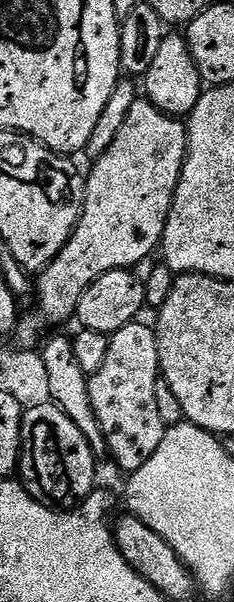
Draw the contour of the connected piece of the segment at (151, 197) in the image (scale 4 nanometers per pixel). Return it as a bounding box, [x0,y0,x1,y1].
[34,97,187,323]

